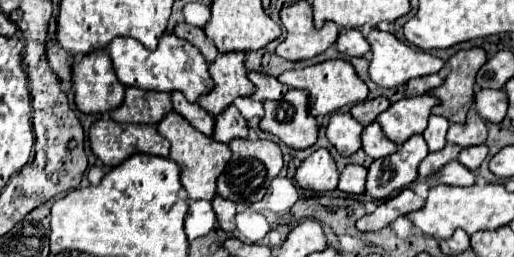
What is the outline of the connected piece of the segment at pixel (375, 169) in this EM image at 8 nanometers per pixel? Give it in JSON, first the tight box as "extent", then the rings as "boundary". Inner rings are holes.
{"extent":[366,135,428,199],"boundary":[[[412,135],[386,159],[376,159],[368,167],[366,193],[374,199],[392,197],[394,191],[402,191],[418,177],[418,165],[428,155],[428,147],[422,135]]]}

